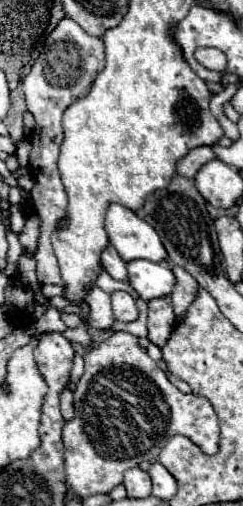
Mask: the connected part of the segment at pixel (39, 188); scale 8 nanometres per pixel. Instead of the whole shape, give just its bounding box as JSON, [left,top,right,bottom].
[24,17,104,285]

